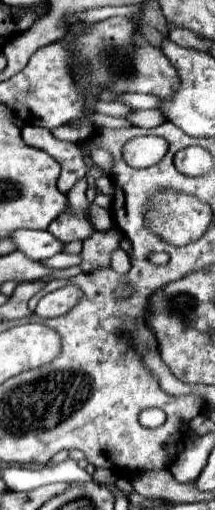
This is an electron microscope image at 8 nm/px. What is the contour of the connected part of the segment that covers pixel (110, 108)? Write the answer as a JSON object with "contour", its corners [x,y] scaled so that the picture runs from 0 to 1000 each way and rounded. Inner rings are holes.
{"contour":[[[451,196],[451,200],[442,200],[442,220],[572,231],[572,227],[609,224],[619,212],[600,212],[591,204],[563,204],[563,200],[479,200],[479,196]]]}

